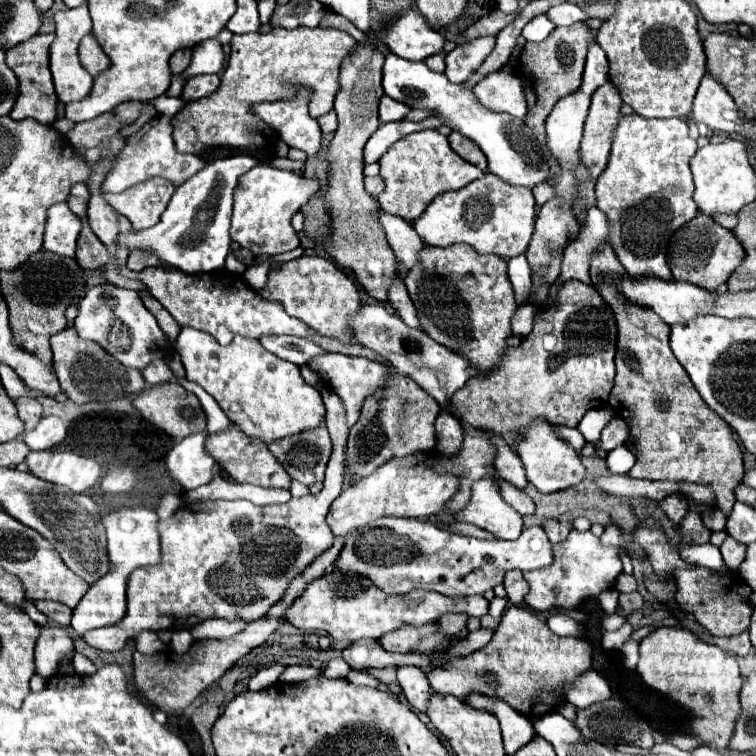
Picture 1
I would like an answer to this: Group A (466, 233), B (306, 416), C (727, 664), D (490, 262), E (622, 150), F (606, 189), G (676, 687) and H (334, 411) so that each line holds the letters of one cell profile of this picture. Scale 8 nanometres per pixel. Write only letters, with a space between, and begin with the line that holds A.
A
B
C G
D
E F
H

